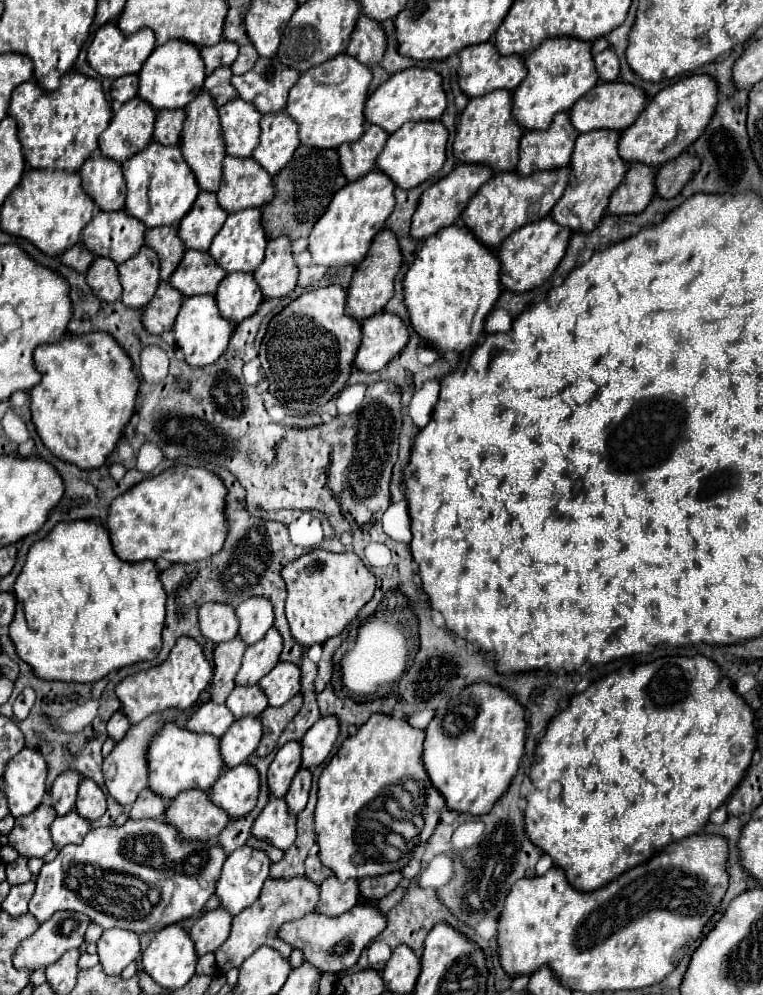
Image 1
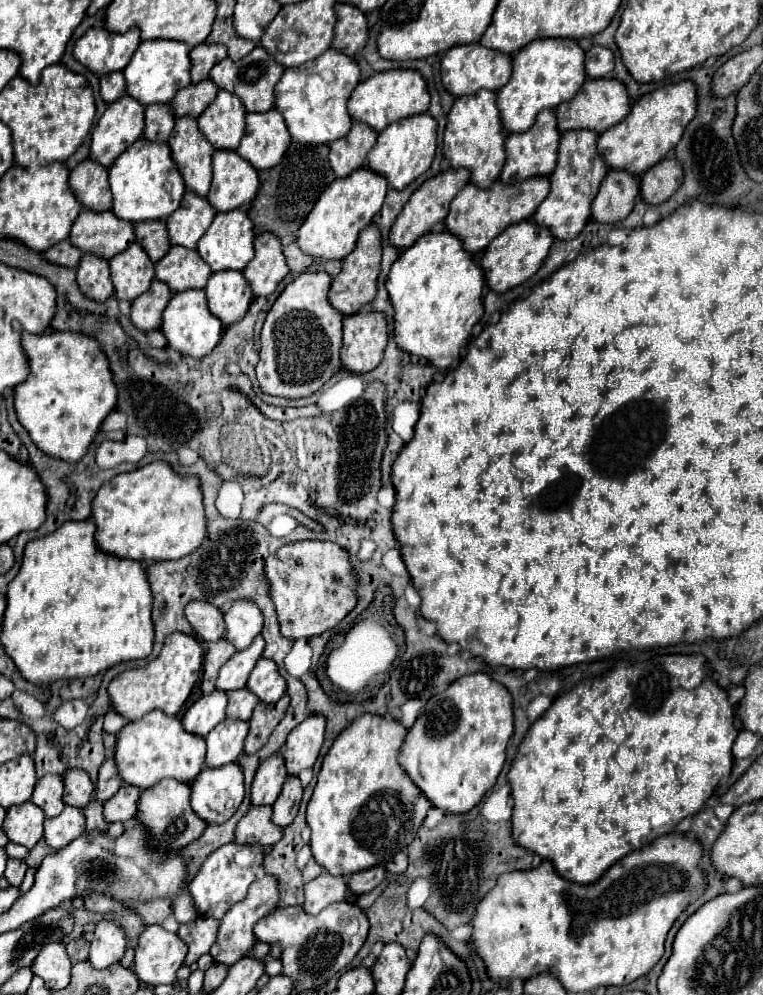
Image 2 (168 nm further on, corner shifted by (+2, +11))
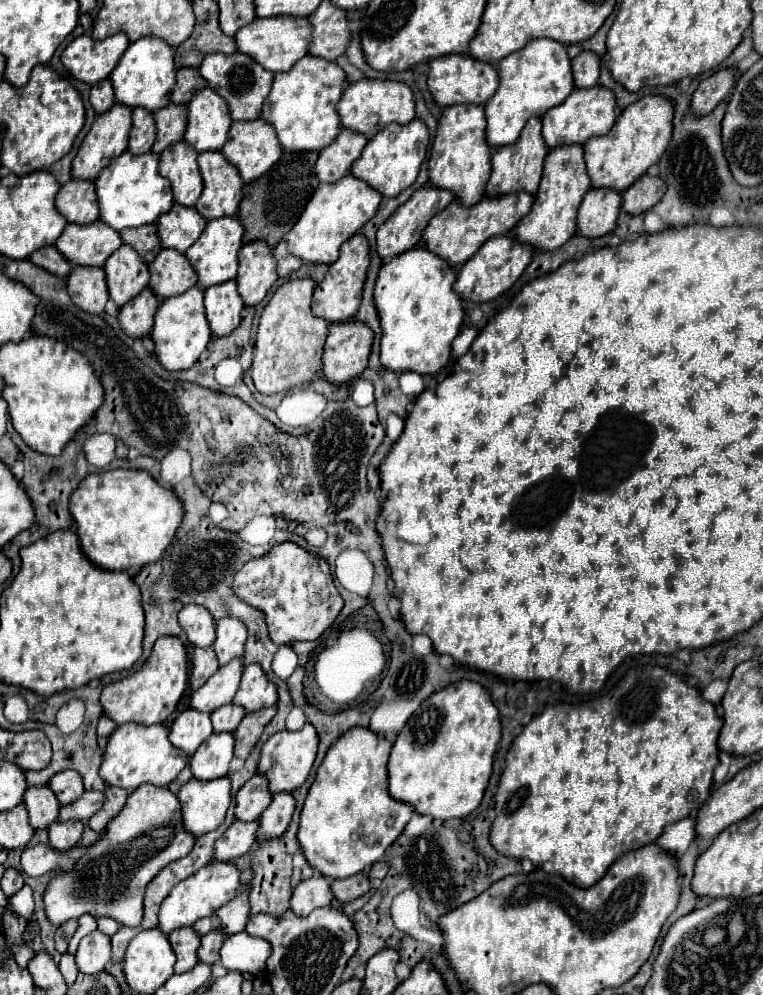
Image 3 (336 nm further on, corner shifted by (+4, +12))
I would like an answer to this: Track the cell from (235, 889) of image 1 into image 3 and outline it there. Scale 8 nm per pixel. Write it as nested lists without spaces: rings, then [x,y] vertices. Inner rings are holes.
[[[209,861],[203,865],[197,873],[181,881],[173,887],[173,891],[167,895],[167,899],[161,903],[159,909],[159,929],[163,933],[169,933],[179,927],[191,927],[197,919],[213,917],[219,907],[223,907],[227,901],[231,901],[237,895],[239,889],[239,869],[231,861]]]

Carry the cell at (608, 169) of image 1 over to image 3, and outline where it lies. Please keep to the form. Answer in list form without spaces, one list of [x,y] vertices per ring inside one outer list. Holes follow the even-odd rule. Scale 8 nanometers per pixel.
[[[559,145],[549,151],[545,159],[543,179],[539,191],[535,193],[535,205],[529,215],[525,215],[515,227],[515,239],[521,243],[529,243],[537,249],[557,249],[567,239],[577,233],[577,209],[583,201],[583,195],[591,189],[591,179],[585,169],[583,147],[581,145]]]

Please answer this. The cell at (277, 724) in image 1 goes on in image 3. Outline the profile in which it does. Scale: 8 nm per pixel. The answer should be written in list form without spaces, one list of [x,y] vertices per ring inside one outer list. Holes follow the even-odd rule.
[[[275,705],[261,709],[259,713],[249,713],[243,717],[239,727],[235,729],[235,755],[237,757],[247,759],[247,755],[259,741],[263,729],[267,727],[267,723],[271,721],[273,715],[275,715]]]

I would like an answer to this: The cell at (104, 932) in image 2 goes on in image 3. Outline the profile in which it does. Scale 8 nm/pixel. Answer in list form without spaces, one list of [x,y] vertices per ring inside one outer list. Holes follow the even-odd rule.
[[[101,931],[85,935],[79,943],[75,959],[81,973],[95,975],[103,971],[105,965],[111,961],[111,937]]]

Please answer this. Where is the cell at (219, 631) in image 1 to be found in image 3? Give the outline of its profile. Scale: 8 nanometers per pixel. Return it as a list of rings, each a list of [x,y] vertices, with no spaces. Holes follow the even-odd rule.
[[[185,605],[179,611],[179,625],[185,631],[185,637],[195,647],[211,647],[215,641],[215,619],[203,605]]]

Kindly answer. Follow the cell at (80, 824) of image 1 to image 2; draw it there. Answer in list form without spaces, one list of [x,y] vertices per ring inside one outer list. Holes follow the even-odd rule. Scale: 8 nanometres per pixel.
[[[65,806],[65,810],[59,816],[45,820],[45,842],[55,850],[65,848],[83,832],[85,832],[85,816],[79,808],[73,806],[71,808]]]

